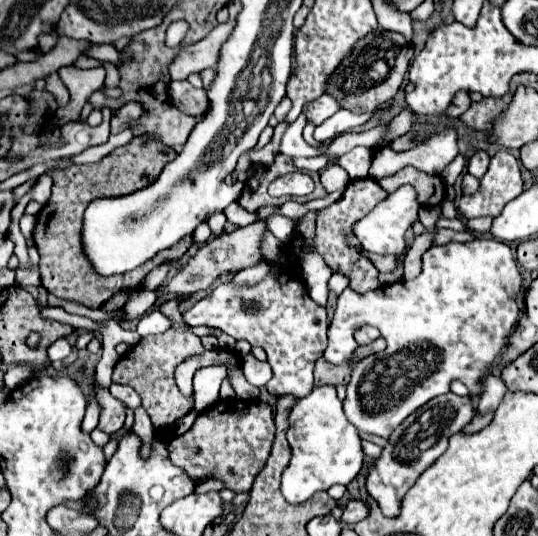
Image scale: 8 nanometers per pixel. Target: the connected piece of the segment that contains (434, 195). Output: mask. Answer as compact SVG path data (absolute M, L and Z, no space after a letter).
M406 166L402 170L398 170L396 174L388 176L388 178L382 178L380 186L386 190L386 192L394 192L398 190L402 184L410 184L416 188L416 194L418 194L418 202L422 206L438 206L442 200L444 200L444 182L440 180L440 176L436 174L426 174L426 172L420 172L412 166Z

